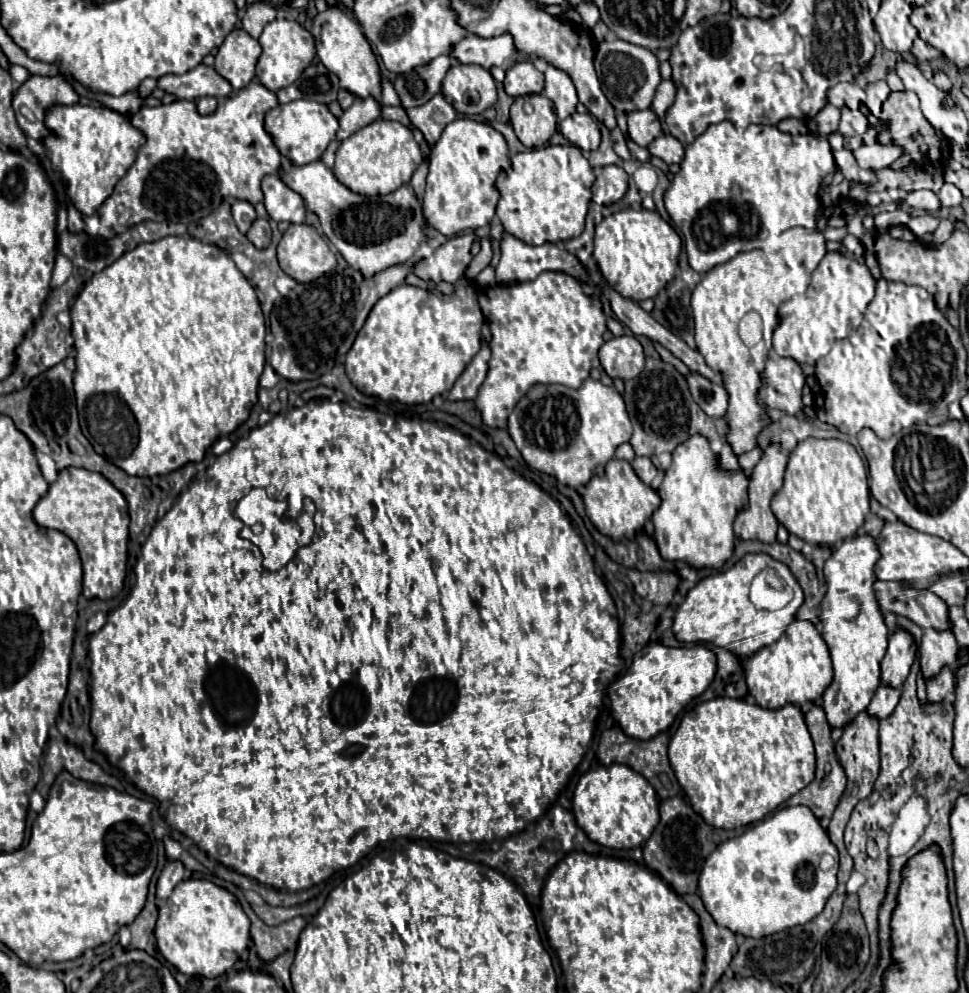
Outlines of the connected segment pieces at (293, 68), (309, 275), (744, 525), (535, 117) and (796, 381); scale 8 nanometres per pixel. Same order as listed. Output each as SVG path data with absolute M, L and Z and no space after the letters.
M275 19L275 21L267 23L259 37L259 43L263 47L263 53L257 63L257 77L271 91L279 91L279 89L291 85L295 79L299 79L303 69L307 65L311 65L311 61L315 57L315 39L297 21Z
M291 225L277 245L281 269L299 283L311 283L335 265L335 253L327 239L311 225Z
M769 443L763 449L763 455L761 455L759 463L749 473L749 505L745 509L741 509L735 517L735 535L737 537L757 539L757 541L763 541L763 543L775 541L775 533L777 533L779 523L769 509L769 501L777 493L777 489L783 485L785 467L787 467L787 455L781 451L779 443Z
M545 95L517 97L511 105L511 125L525 147L541 147L557 131L553 103Z
M771 353L765 361L763 385L759 387L759 401L763 401L763 405L771 409L801 417L801 391L805 381L807 375L795 361Z

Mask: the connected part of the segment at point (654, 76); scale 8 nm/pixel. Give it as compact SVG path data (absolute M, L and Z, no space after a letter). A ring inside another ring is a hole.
M611 37L611 39L597 43L595 69L597 69L597 77L601 81L601 89L603 89L605 97L611 101L611 105L615 107L615 111L629 113L629 111L637 111L637 109L649 109L655 89L661 81L659 61L653 51L643 49L639 45L631 45L617 37Z

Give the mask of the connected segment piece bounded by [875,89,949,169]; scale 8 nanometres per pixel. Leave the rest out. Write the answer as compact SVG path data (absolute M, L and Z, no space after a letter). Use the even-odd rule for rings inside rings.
M891 91L891 95L887 97L887 101L881 107L881 113L877 115L879 121L885 121L883 127L875 125L875 129L881 131L889 131L891 135L891 145L901 147L903 155L893 161L889 167L891 169L923 169L927 163L935 165L935 167L943 167L947 157L949 157L949 147L947 147L947 139L943 137L943 133L939 133L921 113L919 109L919 97L913 91Z

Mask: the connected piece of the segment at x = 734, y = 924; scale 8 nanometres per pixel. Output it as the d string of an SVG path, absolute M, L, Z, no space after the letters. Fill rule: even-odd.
M805 805L779 809L775 815L769 815L753 825L749 825L739 837L727 839L715 847L715 853L707 857L703 871L699 875L699 895L703 899L705 909L711 913L717 925L731 929L733 933L741 933L745 937L767 937L779 931L785 931L795 925L805 925L815 919L831 893L837 889L837 869L839 869L839 853L827 831L821 827L819 819ZM821 855L835 857L835 867L831 871L819 869Z

